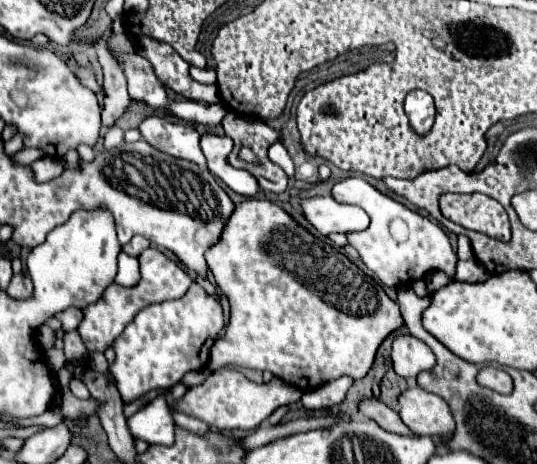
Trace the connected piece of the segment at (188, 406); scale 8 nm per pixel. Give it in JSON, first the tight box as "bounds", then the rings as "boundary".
{"bounds":[174,367,302,431],"boundary":[[[224,367],[220,371],[214,371],[202,385],[190,387],[182,397],[182,401],[174,403],[174,407],[182,413],[188,413],[206,421],[210,429],[250,431],[250,429],[256,429],[264,419],[268,419],[278,407],[296,403],[300,401],[300,397],[302,397],[302,391],[298,387],[292,387],[290,383],[280,381],[278,377],[272,377],[270,383],[258,385],[246,379],[242,373]]]}

